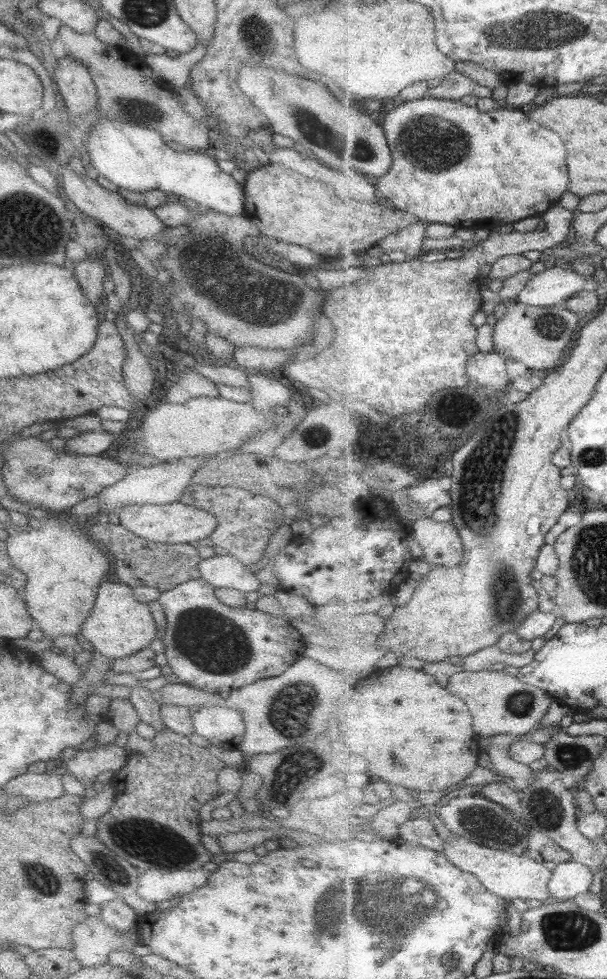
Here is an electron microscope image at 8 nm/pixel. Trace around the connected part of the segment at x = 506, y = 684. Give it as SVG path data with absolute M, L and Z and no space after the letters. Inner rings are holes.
M463 670L449 678L446 689L466 702L474 717L474 729L483 737L526 735L537 727L549 706L557 701L543 689L504 671Z

